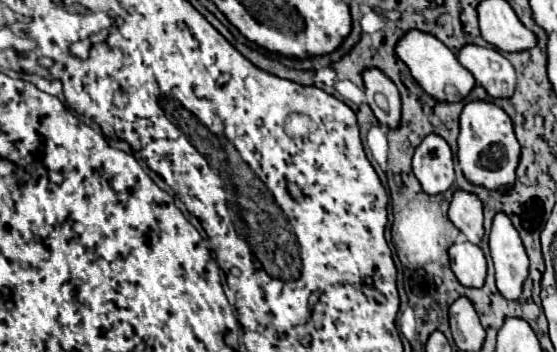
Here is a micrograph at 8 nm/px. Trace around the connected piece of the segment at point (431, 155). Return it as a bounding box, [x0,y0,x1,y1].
[413,134,453,194]

